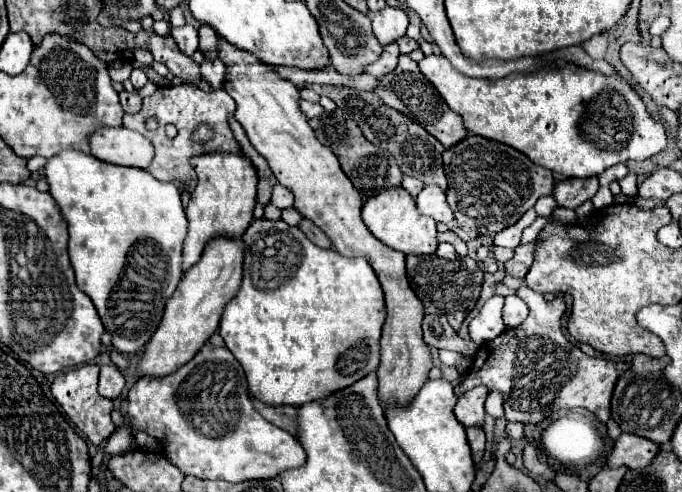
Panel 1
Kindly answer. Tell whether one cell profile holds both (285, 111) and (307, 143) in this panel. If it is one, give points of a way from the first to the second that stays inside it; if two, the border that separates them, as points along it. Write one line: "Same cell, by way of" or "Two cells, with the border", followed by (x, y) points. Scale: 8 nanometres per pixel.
Same cell, by way of (299, 126)

